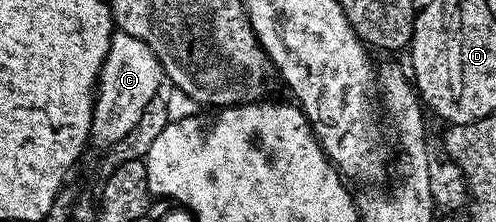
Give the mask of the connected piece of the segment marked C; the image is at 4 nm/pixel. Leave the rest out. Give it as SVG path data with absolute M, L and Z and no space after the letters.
M118 31L112 32L109 51L105 55L105 63L99 72L99 83L95 90L95 106L91 116L91 136L89 138L92 146L96 145L100 151L106 151L112 145L116 145L119 139L125 139L129 131L137 126L137 119L141 119L141 113L149 103L149 99L160 96L159 84L164 84L163 68L153 55L153 51L141 39L137 39L128 33Z

